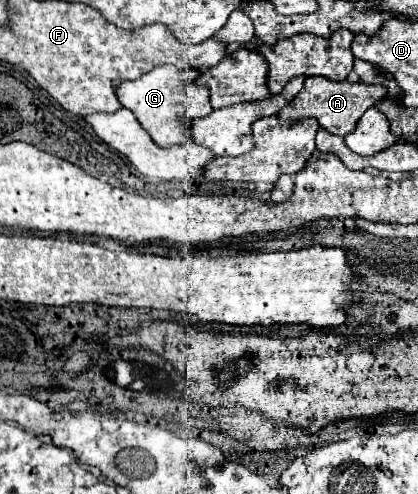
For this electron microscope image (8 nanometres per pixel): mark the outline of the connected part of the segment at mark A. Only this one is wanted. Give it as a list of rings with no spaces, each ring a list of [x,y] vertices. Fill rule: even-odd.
[[[310,76],[304,82],[302,92],[296,94],[296,98],[278,112],[278,120],[280,124],[292,124],[294,120],[300,122],[304,118],[316,118],[318,124],[328,132],[336,136],[346,136],[356,128],[360,116],[384,96],[386,96],[386,88],[380,84],[364,84],[364,82],[350,82],[350,80],[334,82],[324,76]]]

